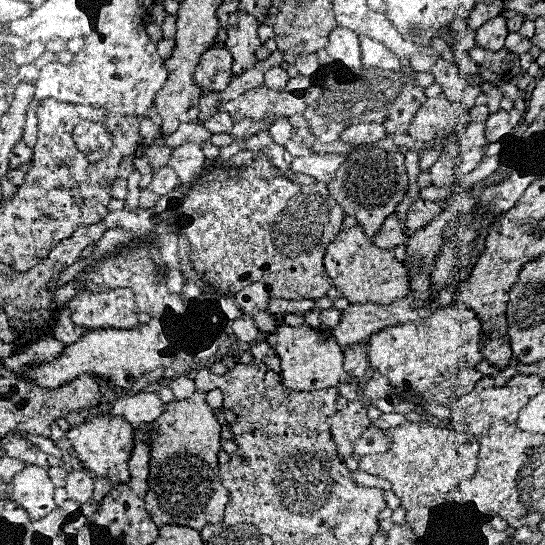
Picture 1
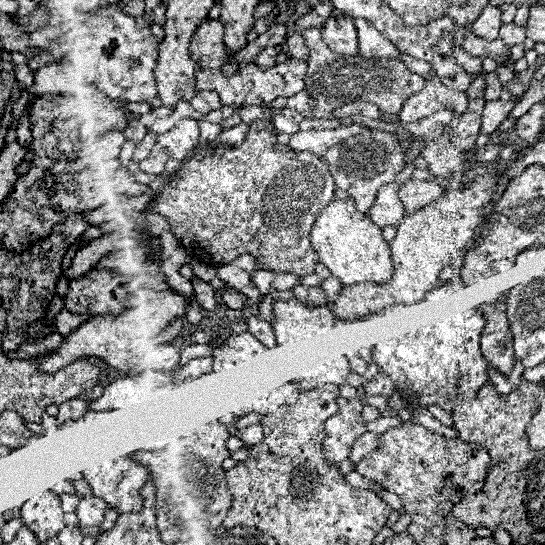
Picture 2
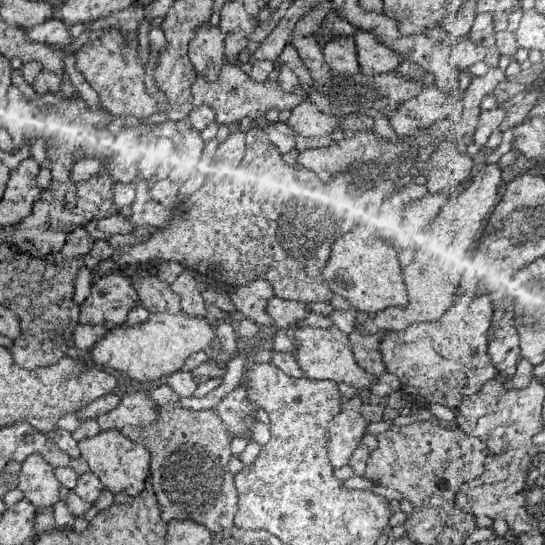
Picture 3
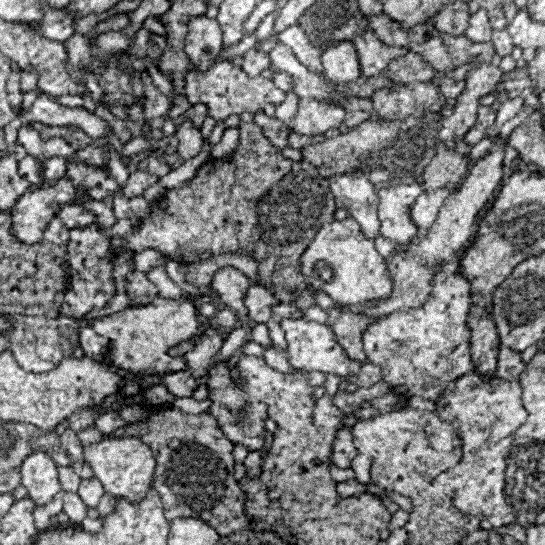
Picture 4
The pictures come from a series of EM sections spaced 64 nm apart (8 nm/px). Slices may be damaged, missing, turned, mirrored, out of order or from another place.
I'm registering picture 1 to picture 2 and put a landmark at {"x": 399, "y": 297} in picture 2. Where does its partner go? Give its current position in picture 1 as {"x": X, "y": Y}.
{"x": 406, "y": 315}

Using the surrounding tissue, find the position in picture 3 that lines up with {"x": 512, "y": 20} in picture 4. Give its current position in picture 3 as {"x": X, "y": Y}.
{"x": 515, "y": 22}

